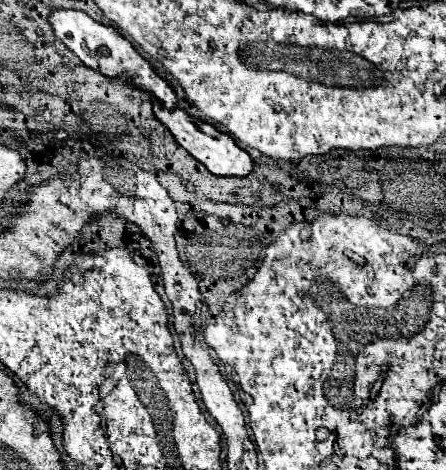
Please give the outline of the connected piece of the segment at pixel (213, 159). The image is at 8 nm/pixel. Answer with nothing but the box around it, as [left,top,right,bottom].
[152,98,252,176]

